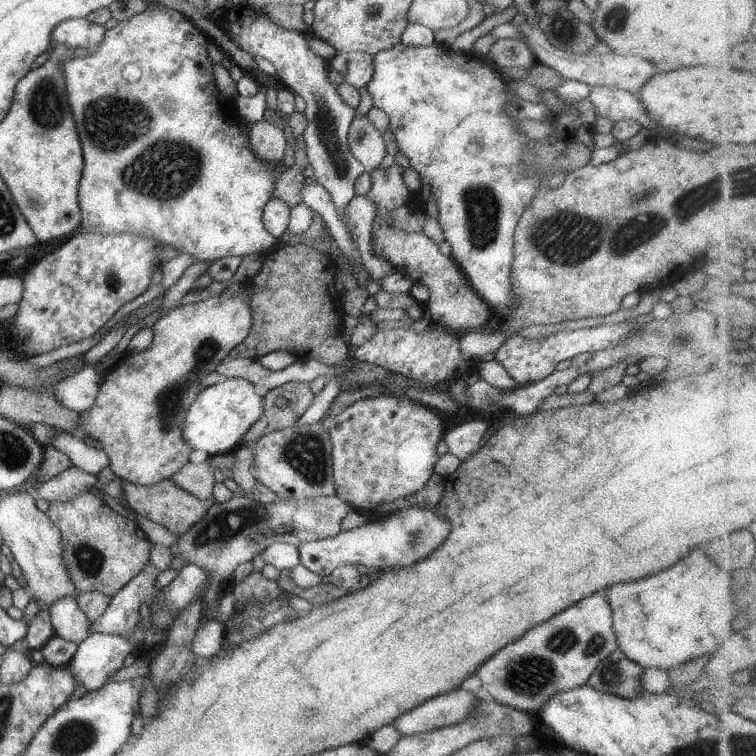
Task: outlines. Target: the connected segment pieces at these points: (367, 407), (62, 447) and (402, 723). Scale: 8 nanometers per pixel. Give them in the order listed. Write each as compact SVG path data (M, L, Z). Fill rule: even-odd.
M380 394L354 402L340 414L323 420L333 445L335 497L350 504L355 512L375 515L377 507L418 493L435 474L439 460L437 445L443 439L442 420L430 407L395 395Z
M61 429L54 430L54 436L52 436L50 444L46 446L56 448L70 458L73 467L92 475L97 476L109 465L108 456L100 446L95 443L83 442L82 438Z
M461 688L453 689L398 716L390 725L402 736L448 727L469 717L480 696Z

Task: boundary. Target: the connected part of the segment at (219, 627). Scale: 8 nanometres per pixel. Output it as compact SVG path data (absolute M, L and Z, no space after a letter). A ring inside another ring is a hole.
M210 620L201 624L194 632L190 651L198 657L209 658L222 649L225 638L225 624Z

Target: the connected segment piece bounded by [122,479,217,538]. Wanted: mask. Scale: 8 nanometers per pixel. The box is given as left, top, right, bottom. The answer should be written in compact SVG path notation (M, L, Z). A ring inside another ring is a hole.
M163 479L161 482L151 486L134 485L124 481L122 490L128 505L137 514L159 523L160 526L164 526L164 529L170 530L178 538L193 525L196 525L196 522L199 522L206 515L206 512L217 503L214 496L208 499L198 499L196 496L190 495L188 492L176 487L170 479Z

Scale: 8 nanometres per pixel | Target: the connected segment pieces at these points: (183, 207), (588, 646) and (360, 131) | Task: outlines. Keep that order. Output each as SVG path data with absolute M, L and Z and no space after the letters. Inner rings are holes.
M165 6L148 7L142 13L132 16L129 20L118 21L114 28L105 33L97 50L86 58L75 56L61 64L64 74L68 103L76 120L76 128L80 134L83 149L84 169L79 183L79 206L82 219L80 231L100 235L132 234L153 239L160 245L173 246L181 254L194 257L195 263L215 262L223 257L250 255L259 249L267 250L280 239L274 239L264 227L262 216L264 206L273 198L274 184L286 170L283 160L275 165L269 165L252 151L249 134L240 130L242 119L237 114L234 100L221 94L217 88L213 74L213 63L208 55L206 44L210 41L193 22L182 13ZM162 144L168 156L164 158L144 158L154 148Z
M606 590L594 592L528 630L524 637L504 646L480 666L476 676L482 681L481 694L520 711L540 711L554 694L586 684L598 662L617 650L612 626Z
M366 115L353 119L348 141L352 155L369 174L378 168L387 156L383 134L368 121Z

